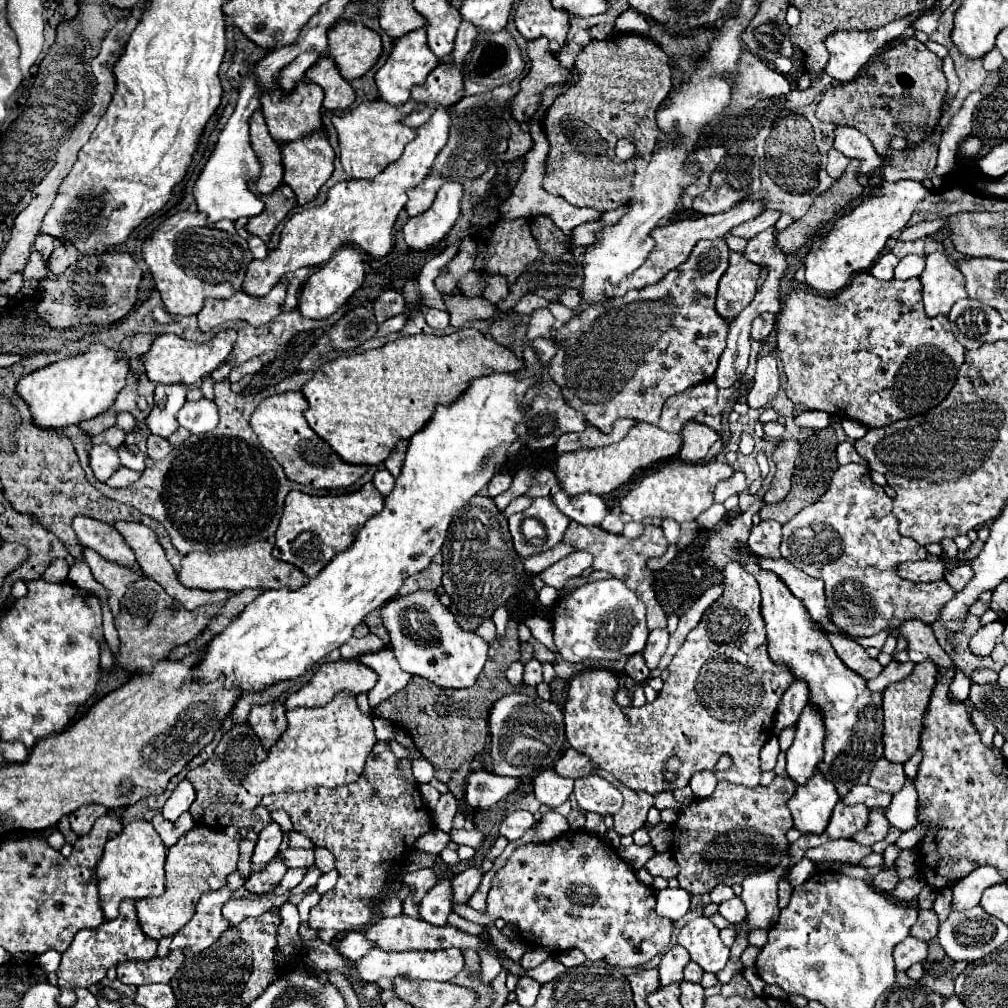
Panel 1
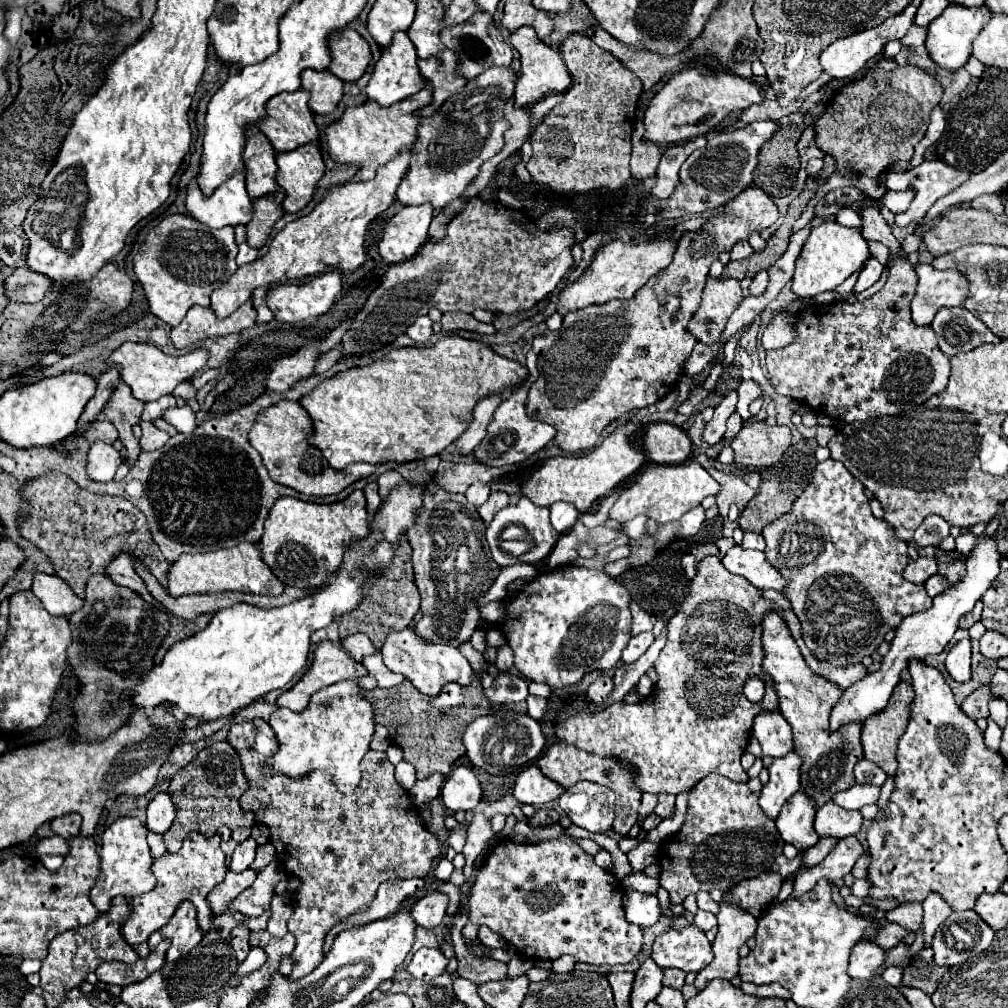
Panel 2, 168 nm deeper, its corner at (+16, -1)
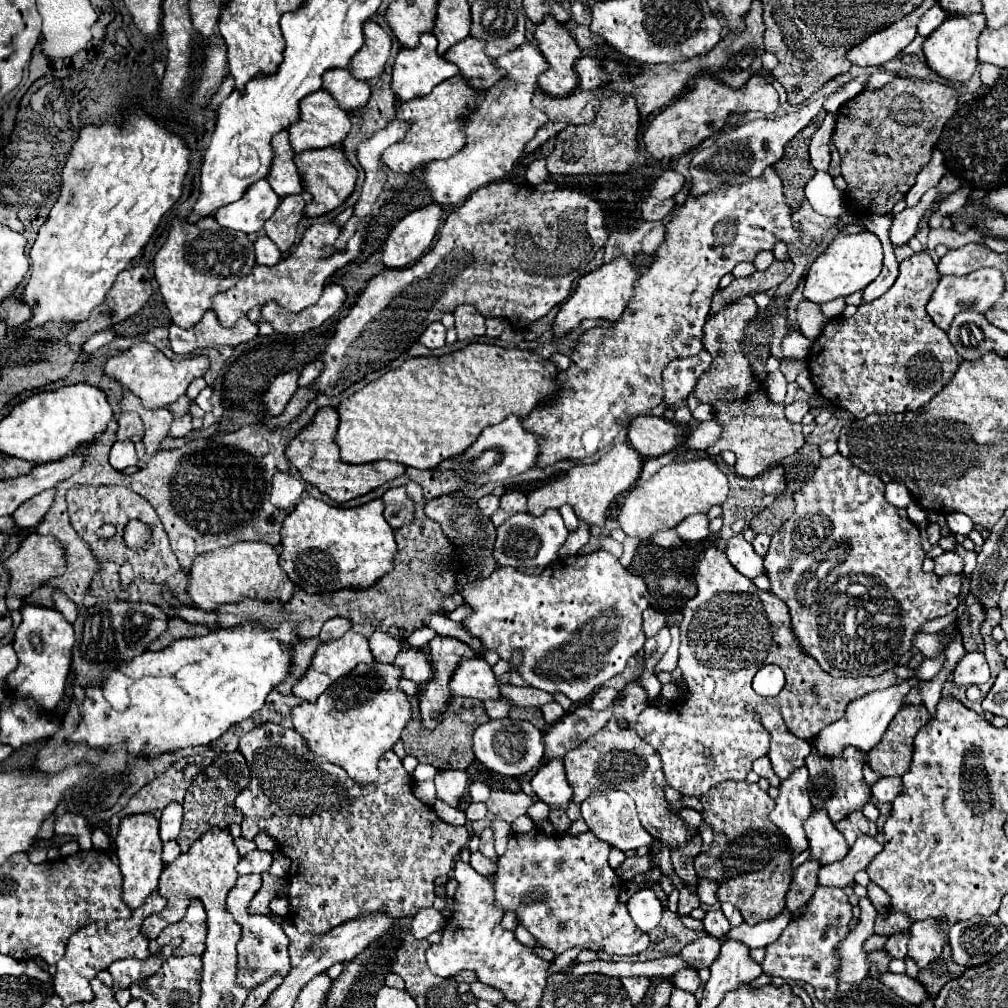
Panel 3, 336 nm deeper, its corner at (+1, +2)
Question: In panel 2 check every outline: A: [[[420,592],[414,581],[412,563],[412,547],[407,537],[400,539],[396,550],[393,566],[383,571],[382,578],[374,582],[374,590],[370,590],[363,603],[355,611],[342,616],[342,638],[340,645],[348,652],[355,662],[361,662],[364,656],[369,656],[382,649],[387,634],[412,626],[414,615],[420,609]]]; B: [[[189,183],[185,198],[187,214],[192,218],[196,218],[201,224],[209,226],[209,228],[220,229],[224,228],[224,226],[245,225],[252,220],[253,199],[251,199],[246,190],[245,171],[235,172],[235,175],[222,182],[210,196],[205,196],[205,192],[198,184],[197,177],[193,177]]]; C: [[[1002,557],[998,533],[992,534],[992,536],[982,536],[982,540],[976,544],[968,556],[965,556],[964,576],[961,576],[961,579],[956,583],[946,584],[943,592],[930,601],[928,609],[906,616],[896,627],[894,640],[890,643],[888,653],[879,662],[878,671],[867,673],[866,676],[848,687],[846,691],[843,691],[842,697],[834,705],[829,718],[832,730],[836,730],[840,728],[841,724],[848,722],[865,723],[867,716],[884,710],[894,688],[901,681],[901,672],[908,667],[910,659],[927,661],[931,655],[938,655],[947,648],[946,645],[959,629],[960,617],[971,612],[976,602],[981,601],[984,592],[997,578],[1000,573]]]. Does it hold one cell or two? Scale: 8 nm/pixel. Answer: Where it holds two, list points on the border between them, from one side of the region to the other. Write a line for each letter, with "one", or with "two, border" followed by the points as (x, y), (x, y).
A: two, border (344, 638), (347, 635), (360, 631), (368, 638), (376, 651)
B: one
C: one

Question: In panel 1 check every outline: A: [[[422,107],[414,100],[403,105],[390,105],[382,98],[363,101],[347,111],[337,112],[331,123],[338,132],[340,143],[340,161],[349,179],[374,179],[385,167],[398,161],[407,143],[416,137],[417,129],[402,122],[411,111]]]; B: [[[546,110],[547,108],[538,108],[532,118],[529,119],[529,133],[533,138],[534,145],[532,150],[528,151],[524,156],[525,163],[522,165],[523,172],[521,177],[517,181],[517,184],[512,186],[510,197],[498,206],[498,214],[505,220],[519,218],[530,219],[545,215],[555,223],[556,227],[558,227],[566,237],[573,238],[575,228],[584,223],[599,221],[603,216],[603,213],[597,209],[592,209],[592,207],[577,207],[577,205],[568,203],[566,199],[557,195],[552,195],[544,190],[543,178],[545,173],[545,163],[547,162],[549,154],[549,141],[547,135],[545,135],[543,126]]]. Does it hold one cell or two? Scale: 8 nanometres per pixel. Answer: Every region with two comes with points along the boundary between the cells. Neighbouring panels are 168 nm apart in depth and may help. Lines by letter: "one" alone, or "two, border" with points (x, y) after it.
A: one
B: one

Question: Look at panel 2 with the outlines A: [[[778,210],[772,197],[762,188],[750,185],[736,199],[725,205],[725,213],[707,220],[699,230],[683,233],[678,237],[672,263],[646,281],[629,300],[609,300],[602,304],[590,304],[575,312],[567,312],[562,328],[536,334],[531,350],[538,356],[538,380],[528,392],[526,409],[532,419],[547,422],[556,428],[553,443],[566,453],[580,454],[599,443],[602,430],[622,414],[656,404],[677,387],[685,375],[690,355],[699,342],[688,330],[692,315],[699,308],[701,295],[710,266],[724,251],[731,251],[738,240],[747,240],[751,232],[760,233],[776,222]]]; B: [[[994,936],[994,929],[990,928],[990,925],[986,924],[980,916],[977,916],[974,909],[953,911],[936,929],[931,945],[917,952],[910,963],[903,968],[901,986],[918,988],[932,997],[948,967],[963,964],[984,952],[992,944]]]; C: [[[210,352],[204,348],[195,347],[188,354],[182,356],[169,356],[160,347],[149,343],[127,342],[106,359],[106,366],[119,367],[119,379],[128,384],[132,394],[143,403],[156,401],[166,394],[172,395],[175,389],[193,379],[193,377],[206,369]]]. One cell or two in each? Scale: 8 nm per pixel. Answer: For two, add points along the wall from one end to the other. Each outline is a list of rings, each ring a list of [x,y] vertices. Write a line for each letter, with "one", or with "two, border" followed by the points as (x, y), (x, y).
A: one
B: two, border (929, 947), (932, 951), (933, 960), (937, 964), (947, 967)
C: one

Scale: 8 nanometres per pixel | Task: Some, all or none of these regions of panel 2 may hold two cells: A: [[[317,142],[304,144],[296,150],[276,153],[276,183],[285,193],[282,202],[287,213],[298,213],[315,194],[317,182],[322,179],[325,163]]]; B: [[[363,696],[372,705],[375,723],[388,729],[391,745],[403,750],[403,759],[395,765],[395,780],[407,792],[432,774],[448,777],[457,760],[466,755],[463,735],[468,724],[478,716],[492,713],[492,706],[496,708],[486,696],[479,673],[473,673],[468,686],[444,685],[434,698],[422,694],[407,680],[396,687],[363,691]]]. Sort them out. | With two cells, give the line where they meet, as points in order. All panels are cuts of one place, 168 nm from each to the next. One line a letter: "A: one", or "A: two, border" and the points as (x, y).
A: one
B: two, border (402, 759), (415, 769), (415, 776), (418, 781)

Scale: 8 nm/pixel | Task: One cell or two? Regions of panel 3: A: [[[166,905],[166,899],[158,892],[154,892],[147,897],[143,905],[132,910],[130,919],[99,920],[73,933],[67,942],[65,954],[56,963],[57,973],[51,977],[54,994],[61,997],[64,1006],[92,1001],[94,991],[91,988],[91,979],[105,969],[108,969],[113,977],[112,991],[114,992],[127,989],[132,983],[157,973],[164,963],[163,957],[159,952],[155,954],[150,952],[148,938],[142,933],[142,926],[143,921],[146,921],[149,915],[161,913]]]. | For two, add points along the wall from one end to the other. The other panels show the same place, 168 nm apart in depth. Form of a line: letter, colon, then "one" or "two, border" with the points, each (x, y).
A: two, border (152, 954), (145, 958), (121, 958), (115, 960), (108, 968)

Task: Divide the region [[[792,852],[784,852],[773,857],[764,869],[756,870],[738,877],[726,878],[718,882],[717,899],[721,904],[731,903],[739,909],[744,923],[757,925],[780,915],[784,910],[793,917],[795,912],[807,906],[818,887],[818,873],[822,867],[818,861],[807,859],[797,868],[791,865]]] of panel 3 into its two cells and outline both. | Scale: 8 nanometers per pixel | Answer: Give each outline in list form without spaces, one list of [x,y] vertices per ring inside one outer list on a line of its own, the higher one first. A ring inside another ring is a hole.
[[[784,852],[773,857],[764,869],[756,870],[738,877],[726,878],[718,882],[717,899],[721,904],[731,903],[739,909],[744,923],[757,925],[760,921],[774,919],[785,910],[785,896],[790,889],[793,877],[793,866],[791,865],[792,852]]]
[[[807,859],[805,863],[793,868],[790,889],[785,896],[785,910],[793,917],[795,912],[807,906],[818,887],[818,873],[822,865],[818,861]]]

